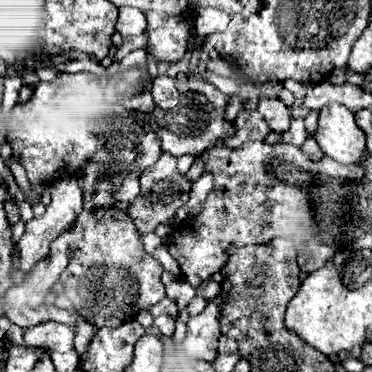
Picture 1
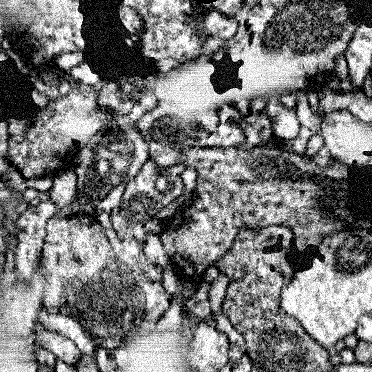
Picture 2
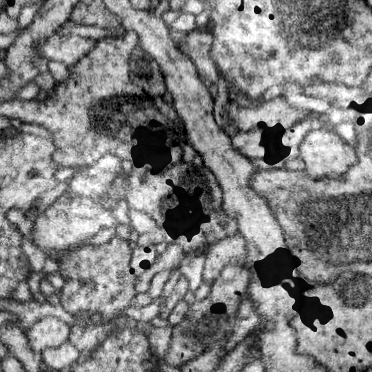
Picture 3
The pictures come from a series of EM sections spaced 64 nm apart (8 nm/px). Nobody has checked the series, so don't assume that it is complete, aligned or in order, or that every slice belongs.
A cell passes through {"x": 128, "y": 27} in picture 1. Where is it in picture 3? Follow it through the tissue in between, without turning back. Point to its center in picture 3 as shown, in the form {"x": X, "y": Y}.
{"x": 140, "y": 0}

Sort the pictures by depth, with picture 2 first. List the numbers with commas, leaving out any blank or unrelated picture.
2, 1, 3

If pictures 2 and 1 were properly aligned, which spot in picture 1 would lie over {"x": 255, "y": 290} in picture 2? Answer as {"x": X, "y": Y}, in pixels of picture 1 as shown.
{"x": 254, "y": 300}

